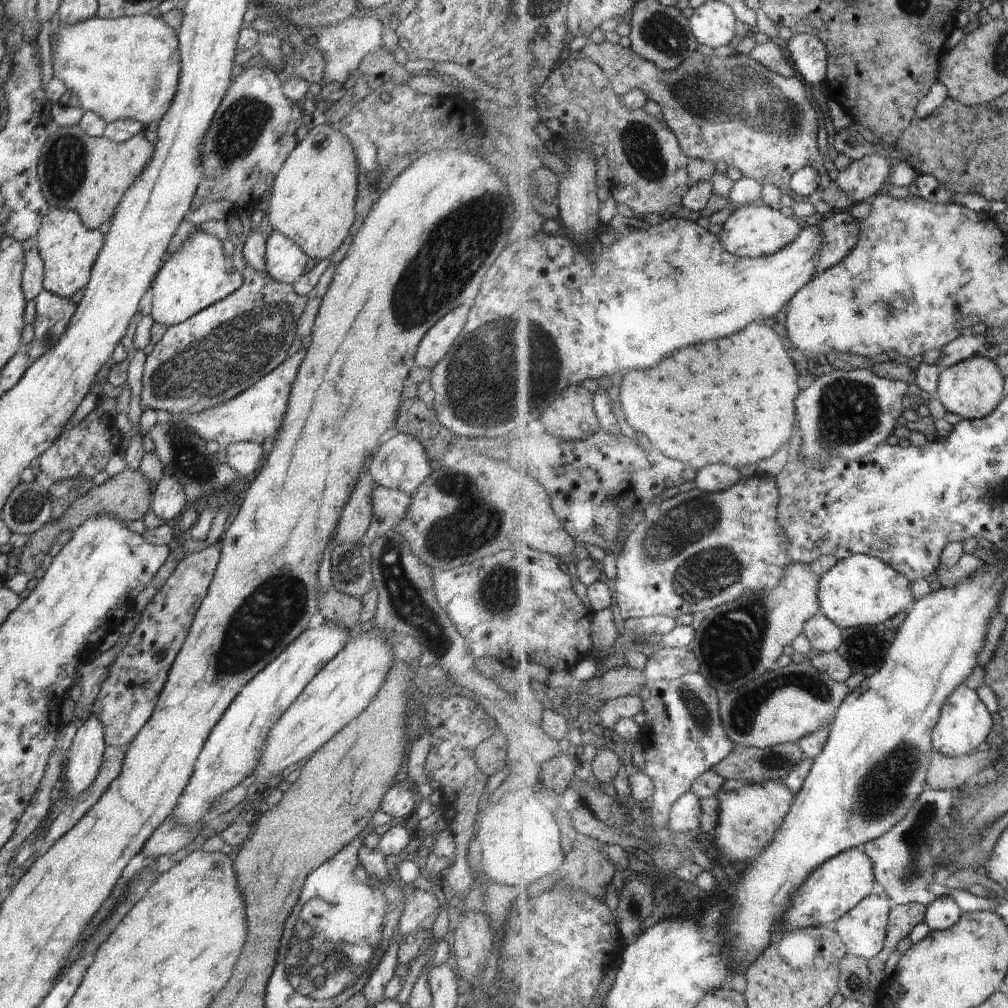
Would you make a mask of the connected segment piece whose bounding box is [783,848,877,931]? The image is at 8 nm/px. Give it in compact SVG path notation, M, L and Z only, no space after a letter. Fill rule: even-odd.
M853 848L828 860L823 867L812 872L812 876L795 896L787 914L784 916L785 930L798 930L808 927L835 927L856 906L874 892L875 864L867 852Z

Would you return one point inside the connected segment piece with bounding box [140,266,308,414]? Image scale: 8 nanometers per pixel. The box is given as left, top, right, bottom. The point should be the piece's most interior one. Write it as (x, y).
(211, 357)

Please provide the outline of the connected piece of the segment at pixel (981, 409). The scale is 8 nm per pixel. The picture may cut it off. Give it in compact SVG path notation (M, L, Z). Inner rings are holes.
M978 355L954 368L945 370L940 379L939 398L950 412L959 414L964 419L978 420L990 416L1003 403L1005 376L994 359Z

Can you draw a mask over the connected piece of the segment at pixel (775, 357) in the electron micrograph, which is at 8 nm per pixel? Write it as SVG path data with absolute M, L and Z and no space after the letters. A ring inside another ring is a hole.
M752 324L752 328L724 342L716 340L686 348L654 368L630 372L624 376L620 400L628 423L652 442L654 450L704 470L716 462L740 468L776 456L794 436L796 398L800 392L800 370L790 358L782 336L766 324Z

